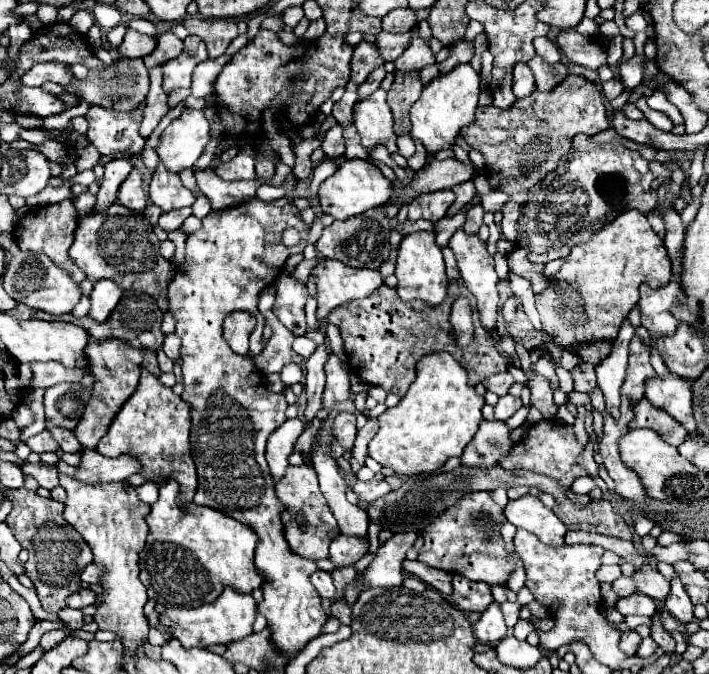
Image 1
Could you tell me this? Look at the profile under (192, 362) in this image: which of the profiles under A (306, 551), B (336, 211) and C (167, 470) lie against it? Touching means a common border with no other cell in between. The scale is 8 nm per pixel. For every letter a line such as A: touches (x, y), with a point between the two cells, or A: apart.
A: touches (283, 531)
B: apart
C: touches (190, 446)

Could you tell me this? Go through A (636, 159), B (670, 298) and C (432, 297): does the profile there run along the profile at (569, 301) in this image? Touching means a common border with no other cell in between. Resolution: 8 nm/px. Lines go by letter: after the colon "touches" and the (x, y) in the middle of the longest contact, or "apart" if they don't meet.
A: touches (618, 216)
B: touches (650, 286)
C: apart

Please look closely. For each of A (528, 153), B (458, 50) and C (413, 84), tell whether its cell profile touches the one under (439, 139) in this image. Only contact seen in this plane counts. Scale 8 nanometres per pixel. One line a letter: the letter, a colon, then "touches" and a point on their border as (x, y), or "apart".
A: touches (471, 123)
B: touches (454, 66)
C: touches (409, 109)

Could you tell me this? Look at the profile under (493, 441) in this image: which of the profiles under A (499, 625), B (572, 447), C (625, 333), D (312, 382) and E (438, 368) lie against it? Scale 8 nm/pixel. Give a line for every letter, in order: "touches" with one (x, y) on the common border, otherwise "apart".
A: apart
B: touches (505, 455)
C: apart
D: apart
E: touches (471, 439)

